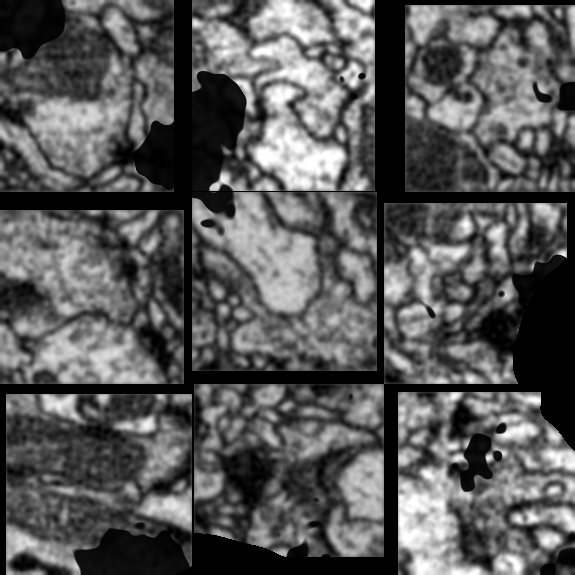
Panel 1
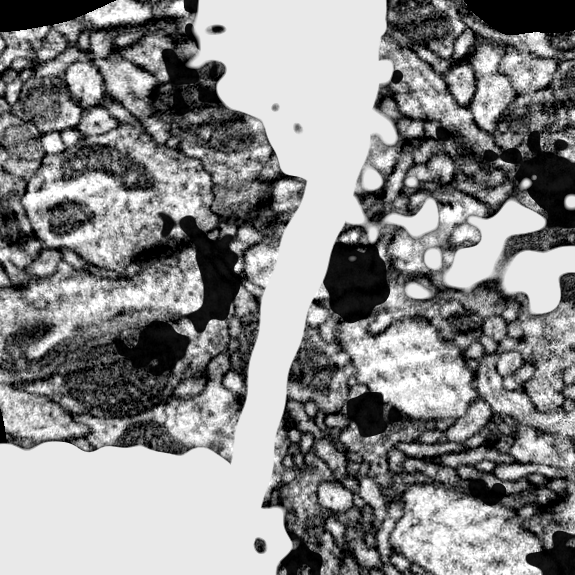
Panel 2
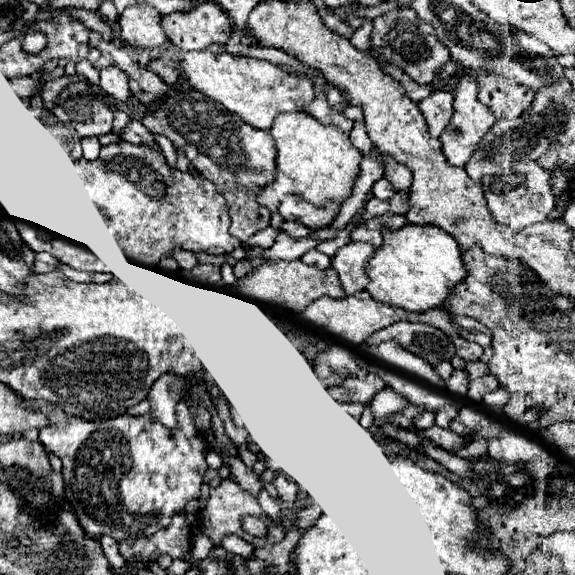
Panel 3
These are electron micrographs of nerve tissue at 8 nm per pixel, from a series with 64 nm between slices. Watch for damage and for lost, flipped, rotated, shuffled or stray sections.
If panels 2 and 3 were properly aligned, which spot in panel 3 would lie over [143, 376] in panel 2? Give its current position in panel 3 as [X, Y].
[117, 380]

